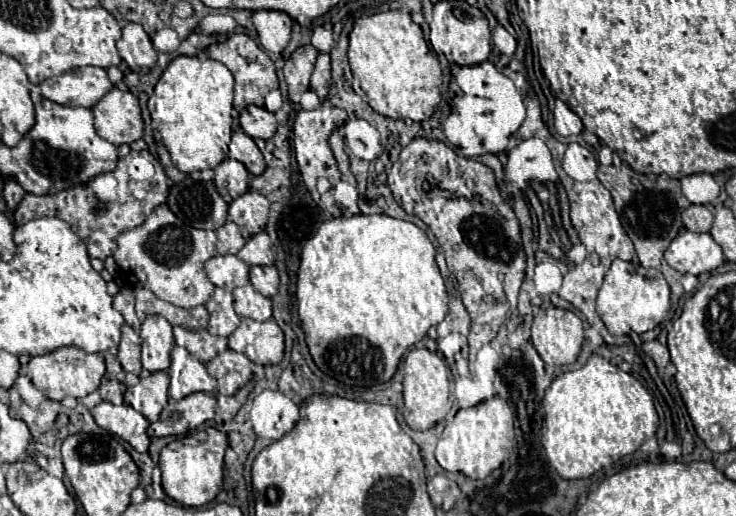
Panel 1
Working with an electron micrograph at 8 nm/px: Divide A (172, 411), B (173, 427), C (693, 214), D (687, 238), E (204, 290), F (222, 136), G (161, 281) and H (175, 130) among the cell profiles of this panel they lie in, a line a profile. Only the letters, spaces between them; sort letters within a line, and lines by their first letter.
A B
C
D
E G
F H

